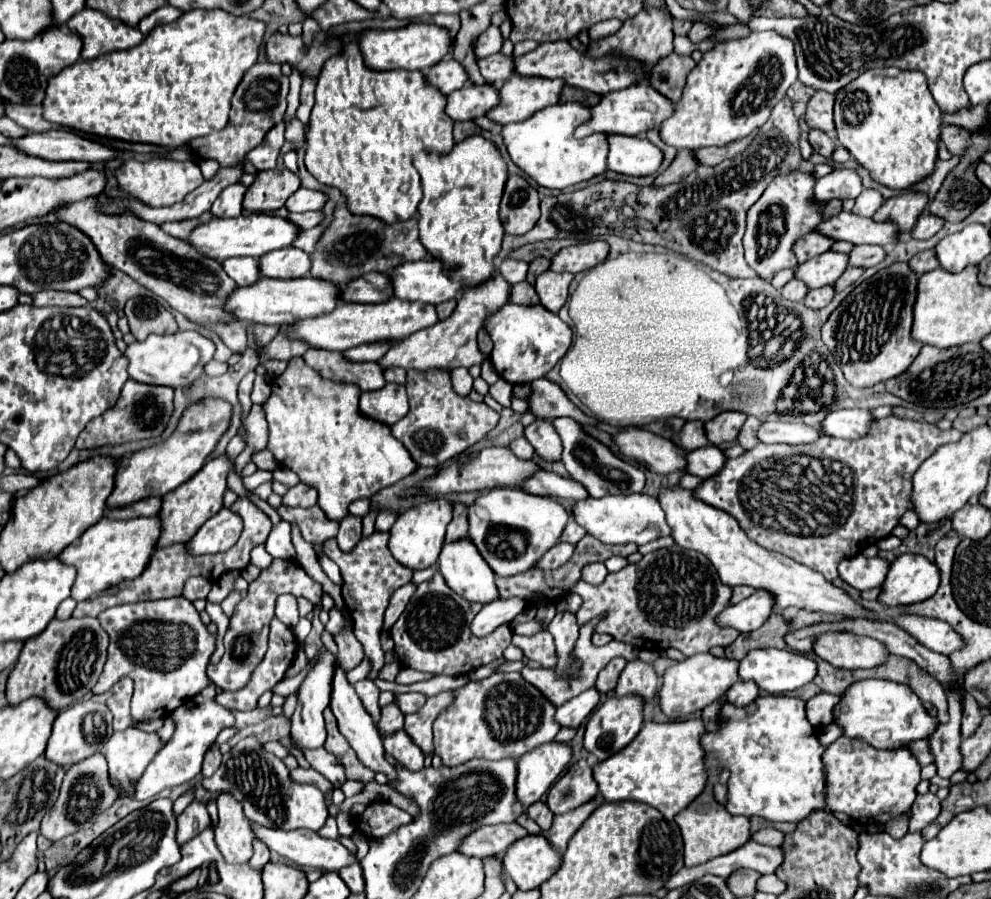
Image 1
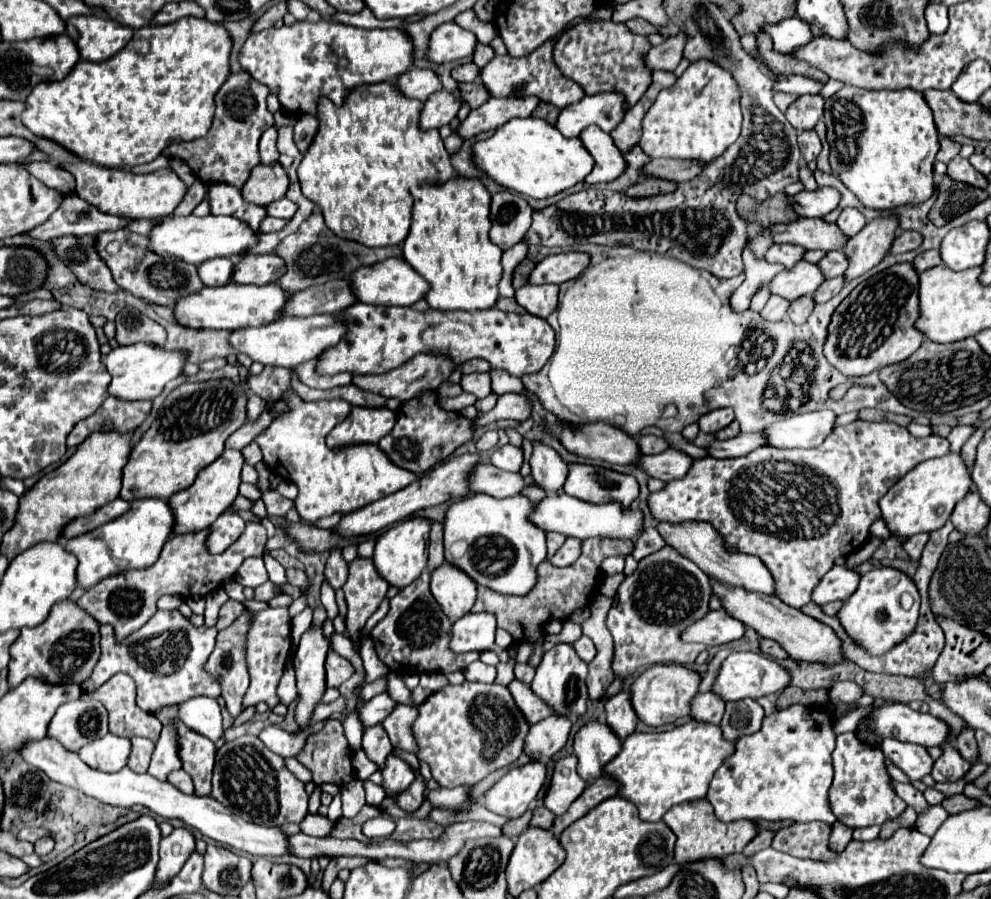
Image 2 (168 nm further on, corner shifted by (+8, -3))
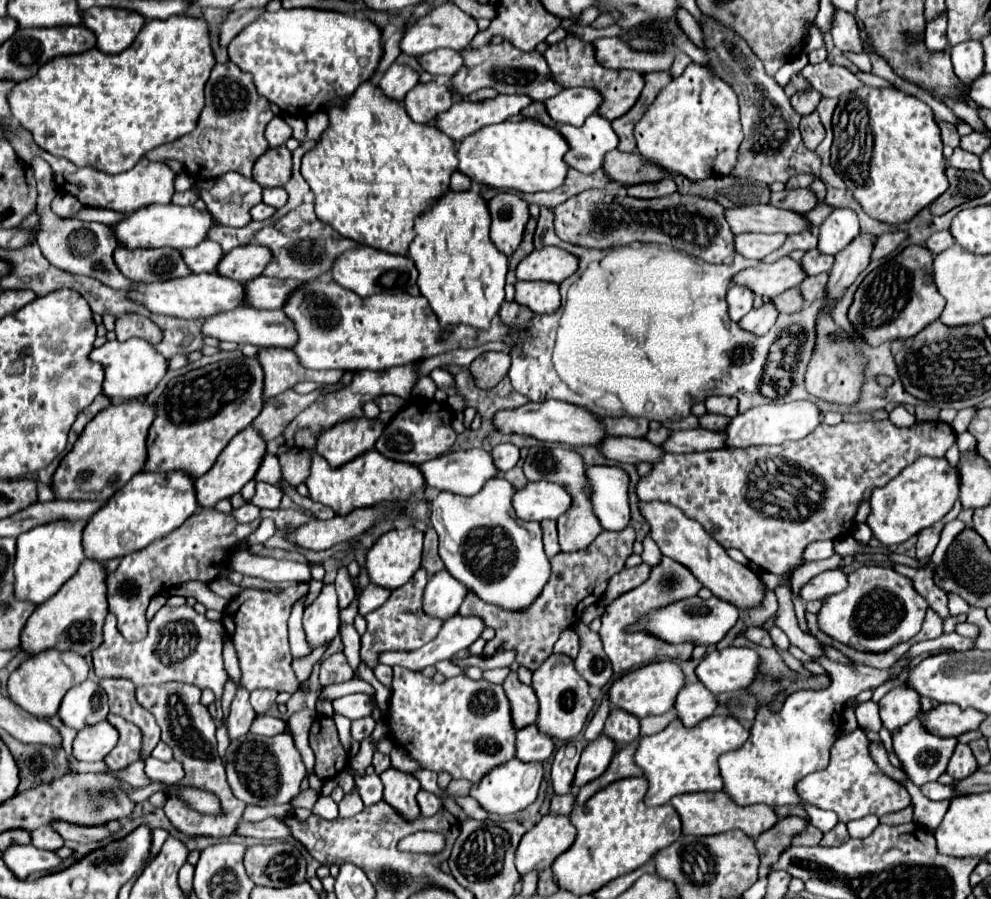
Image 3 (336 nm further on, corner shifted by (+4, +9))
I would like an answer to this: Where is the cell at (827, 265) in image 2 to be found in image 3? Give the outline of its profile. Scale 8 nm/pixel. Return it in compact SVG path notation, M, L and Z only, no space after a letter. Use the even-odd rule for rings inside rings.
M812 249L812 251L808 251L808 253L802 257L800 265L802 265L804 273L808 273L808 275L818 275L818 273L828 273L828 269L832 269L832 261L834 261L834 257L820 255L818 249Z

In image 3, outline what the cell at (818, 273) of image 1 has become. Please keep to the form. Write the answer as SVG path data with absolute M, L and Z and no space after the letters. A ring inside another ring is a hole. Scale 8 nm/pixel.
M782 257L776 263L758 263L756 267L742 269L732 277L734 285L750 289L758 297L772 299L776 293L782 293L784 289L798 287L800 281L806 277L806 273L800 269L800 263Z

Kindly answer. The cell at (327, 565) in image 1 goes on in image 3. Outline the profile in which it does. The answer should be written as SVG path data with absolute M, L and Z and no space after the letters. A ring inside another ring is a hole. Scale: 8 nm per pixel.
M340 625L340 635L344 643L344 655L350 663L350 667L356 672L360 663L360 635L352 625Z

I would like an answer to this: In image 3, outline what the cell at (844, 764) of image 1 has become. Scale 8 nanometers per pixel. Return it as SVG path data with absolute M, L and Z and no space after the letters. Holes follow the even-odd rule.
M856 729L850 735L840 735L832 745L830 763L826 769L810 773L796 783L796 793L804 803L810 803L818 809L834 811L842 823L852 819L862 819L866 815L882 817L886 813L900 811L910 805L910 795L894 779L884 775L868 753L868 739L862 729Z

